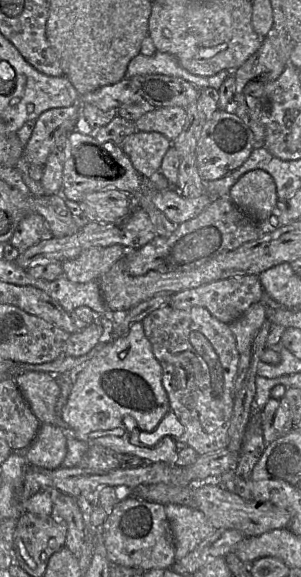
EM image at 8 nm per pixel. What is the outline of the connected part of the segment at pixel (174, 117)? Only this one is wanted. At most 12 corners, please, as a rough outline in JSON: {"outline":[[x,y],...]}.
{"outline":[[155,108],[134,122],[137,131],[174,141],[186,124],[186,109]]}

